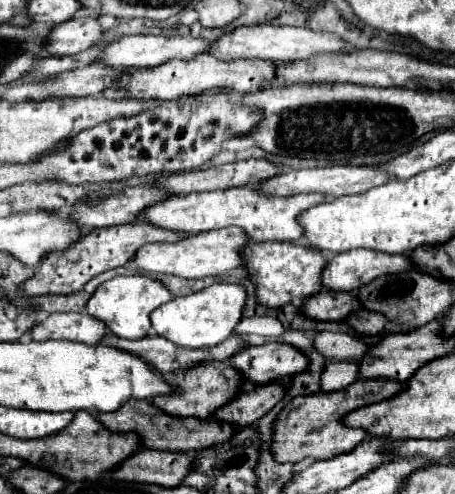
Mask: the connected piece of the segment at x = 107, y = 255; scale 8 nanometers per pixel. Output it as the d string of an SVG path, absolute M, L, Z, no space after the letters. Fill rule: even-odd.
M127 223L127 225L93 229L87 235L83 235L77 243L71 243L67 249L47 253L41 259L39 267L35 269L35 275L19 285L19 295L21 297L39 297L39 295L47 295L47 291L77 293L95 275L109 271L109 269L115 269L115 267L121 267L127 261L131 261L131 257L139 251L139 247L147 245L147 243L155 243L155 241L179 241L183 237L185 235L181 235L181 233L159 229L159 227L153 227L149 223L137 223L137 225Z

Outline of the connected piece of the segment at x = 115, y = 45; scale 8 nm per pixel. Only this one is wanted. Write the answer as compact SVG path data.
M127 35L119 41L111 41L99 59L111 67L157 67L159 63L167 63L175 57L193 59L199 53L207 53L209 45L211 43L207 39L195 39L189 35Z

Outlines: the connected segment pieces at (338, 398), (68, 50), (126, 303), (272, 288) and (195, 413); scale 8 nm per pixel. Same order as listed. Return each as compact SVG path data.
M391 379L353 381L345 389L331 393L315 393L305 397L293 397L273 421L273 455L279 463L299 463L303 459L331 459L345 451L355 449L367 433L363 429L349 429L343 425L343 417L363 405L371 405L405 389L405 383Z
M97 17L71 19L57 25L49 37L45 51L49 55L75 55L79 51L87 51L103 37L105 29L101 27Z
M131 275L131 277L113 277L111 281L105 281L103 285L97 287L97 291L91 295L91 299L85 305L85 311L103 321L105 327L123 339L143 339L151 331L151 321L149 315L155 311L159 305L171 301L173 295L165 289L163 283L145 277L145 275Z
M247 243L243 249L243 261L249 279L255 285L255 299L263 307L283 307L287 303L299 305L305 297L321 289L321 271L325 269L325 257L319 249L311 249L299 243Z
M199 363L189 369L173 371L167 383L173 385L173 393L151 399L153 405L157 405L161 411L167 411L169 415L175 415L175 417L205 419L205 417L211 417L215 409L219 409L239 393L241 377L229 363Z

